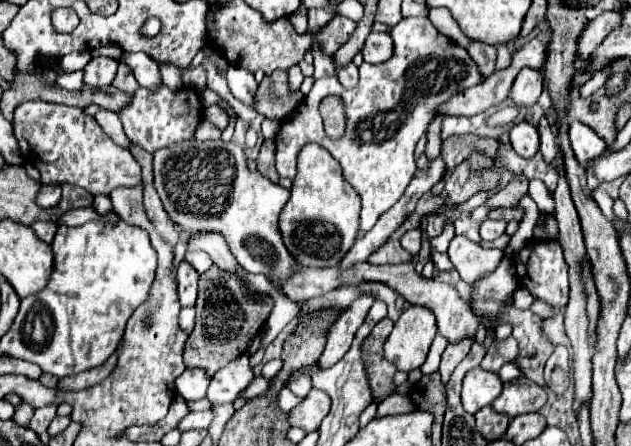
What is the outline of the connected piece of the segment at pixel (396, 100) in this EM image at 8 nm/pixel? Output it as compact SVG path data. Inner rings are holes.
M428 17L402 19L392 29L392 39L396 47L394 55L380 65L362 63L356 87L346 89L336 77L314 81L314 89L308 97L304 97L298 109L282 121L280 143L276 143L276 169L280 177L296 173L296 155L302 145L312 141L330 151L340 163L344 179L360 193L360 231L370 231L376 219L402 197L416 171L414 147L434 119L436 107L454 93L482 83L478 67L468 51L438 33ZM326 95L336 95L344 103L346 131L338 139L328 139L322 125L316 129L316 119L318 123L322 121L318 105Z

